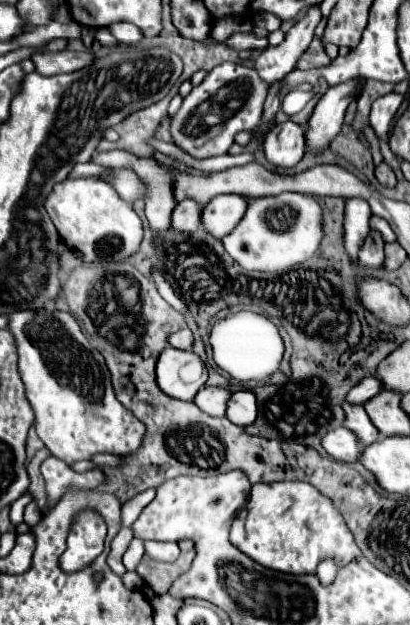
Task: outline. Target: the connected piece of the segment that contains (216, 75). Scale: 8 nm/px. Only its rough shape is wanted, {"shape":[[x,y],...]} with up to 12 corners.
{"shape":[[230,62],[170,118],[196,160],[226,154],[258,126],[268,86]]}

